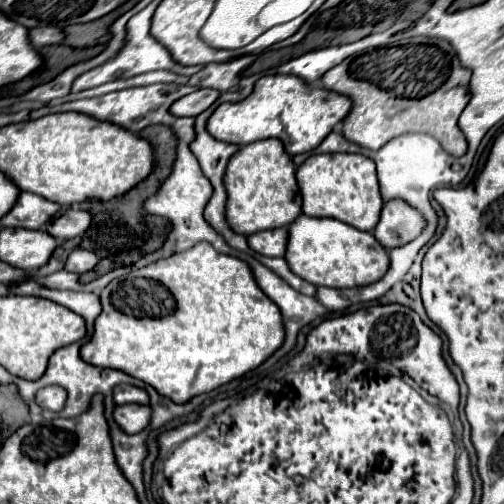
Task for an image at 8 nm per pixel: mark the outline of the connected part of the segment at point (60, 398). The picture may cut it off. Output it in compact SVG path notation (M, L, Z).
M46 386L42 390L38 390L36 394L36 402L40 408L52 410L52 412L60 412L64 402L66 402L66 392L58 386Z

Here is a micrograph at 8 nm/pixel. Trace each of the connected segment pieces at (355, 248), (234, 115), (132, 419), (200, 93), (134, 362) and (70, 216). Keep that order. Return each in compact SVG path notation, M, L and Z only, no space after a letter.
M300 214L288 226L288 244L284 254L290 270L314 286L354 288L382 278L388 268L388 250L378 244L372 232L356 230L334 218L314 218Z
M270 74L262 76L252 94L240 102L220 104L214 114L208 118L206 130L220 142L246 146L264 138L278 138L290 156L314 150L352 108L348 96L324 90L310 88L298 76Z
M124 404L116 406L112 412L114 422L128 434L142 432L150 422L150 406L144 404Z
M202 88L202 90L196 90L188 96L182 96L180 100L176 100L172 106L170 106L170 114L172 116L198 116L200 112L204 112L206 108L210 108L216 98L220 96L218 90L208 90L208 88Z
M206 242L112 280L100 292L100 302L102 312L94 322L94 334L80 348L82 360L92 366L126 372L178 404L260 366L284 340L278 306L260 292L248 264L234 256L218 254Z
M68 210L56 216L54 220L50 220L46 224L46 232L58 240L82 236L84 230L90 226L90 220L92 220L90 214L84 210Z

